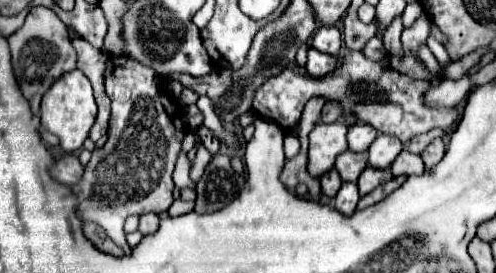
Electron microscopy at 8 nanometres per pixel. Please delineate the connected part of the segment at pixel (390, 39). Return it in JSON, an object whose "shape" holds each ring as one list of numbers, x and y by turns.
{"shape":[[396,18,390,24,390,28,386,30,386,34,382,36,382,42,384,42,384,46,386,46,390,56,402,56,402,40,400,40,402,30,404,30,404,26,402,26,400,18]]}

